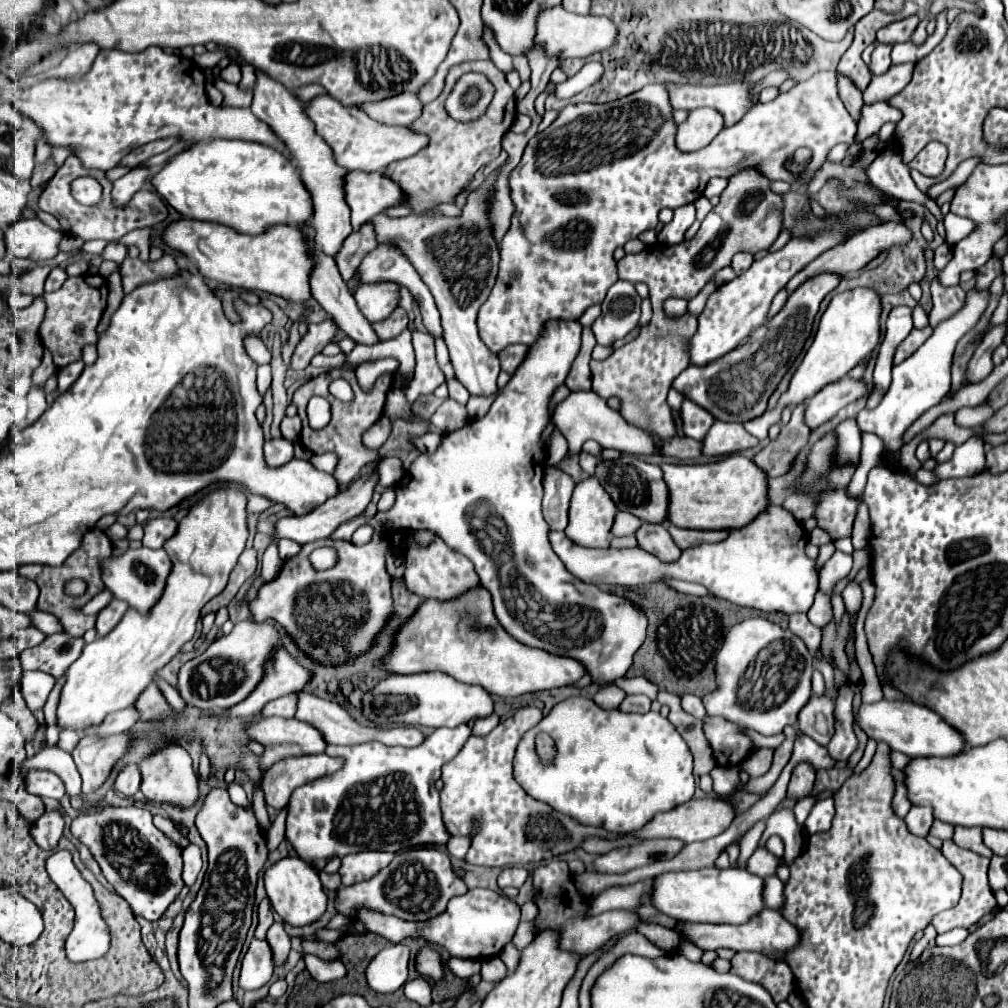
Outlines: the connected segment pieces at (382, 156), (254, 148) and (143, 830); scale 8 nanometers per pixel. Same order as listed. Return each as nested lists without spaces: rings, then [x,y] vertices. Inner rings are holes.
[[[317,96],[305,104],[305,112],[315,122],[317,134],[335,150],[337,164],[347,170],[363,170],[363,172],[383,172],[391,162],[409,158],[423,150],[429,142],[425,134],[415,134],[405,126],[387,126],[375,122],[363,108],[343,106],[339,100],[331,96]]]
[[[215,140],[209,144],[197,142],[189,150],[177,154],[169,164],[165,164],[163,170],[151,178],[151,182],[157,194],[185,218],[219,222],[245,234],[263,234],[265,230],[277,224],[305,226],[311,220],[313,212],[311,194],[307,194],[307,188],[299,178],[299,170],[293,166],[289,156],[261,142],[245,140]]]
[[[127,806],[85,812],[71,822],[71,834],[91,850],[103,876],[115,888],[115,892],[127,900],[135,916],[159,920],[181,892],[181,850],[155,828],[149,810]]]

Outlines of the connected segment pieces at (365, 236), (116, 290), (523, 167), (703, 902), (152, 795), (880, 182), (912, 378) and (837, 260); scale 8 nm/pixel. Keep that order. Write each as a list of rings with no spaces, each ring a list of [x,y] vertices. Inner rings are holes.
[[[365,222],[359,232],[353,232],[351,236],[345,238],[339,254],[335,254],[335,262],[339,266],[339,272],[345,282],[349,282],[359,268],[363,256],[371,252],[377,246],[377,234],[371,222]]]
[[[113,272],[111,278],[109,278],[109,304],[107,304],[107,310],[105,310],[99,326],[97,326],[97,332],[103,332],[103,330],[107,328],[107,320],[109,320],[111,314],[117,310],[117,306],[119,306],[121,300],[123,300],[123,296],[125,296],[125,294],[123,294],[123,288],[121,288],[121,276],[119,276],[119,272]]]
[[[819,72],[815,76],[811,76],[809,80],[797,84],[795,88],[791,88],[789,92],[783,92],[779,98],[775,98],[773,102],[769,104],[759,104],[755,106],[751,112],[747,112],[735,126],[731,128],[723,128],[719,132],[719,136],[707,144],[703,150],[697,150],[697,152],[689,152],[689,154],[683,154],[675,148],[675,122],[673,122],[673,110],[671,110],[671,104],[669,104],[669,96],[667,96],[667,90],[661,86],[661,84],[647,84],[643,90],[637,90],[635,94],[629,94],[627,98],[619,98],[615,102],[607,102],[607,104],[589,104],[589,102],[583,102],[583,104],[569,104],[567,108],[563,108],[559,112],[559,118],[543,132],[537,132],[527,148],[525,148],[525,154],[519,162],[519,166],[515,166],[515,170],[511,172],[511,178],[509,178],[509,188],[511,188],[511,200],[513,200],[513,206],[515,206],[515,214],[511,218],[511,230],[507,230],[507,234],[503,236],[503,242],[501,242],[501,264],[499,264],[499,276],[497,276],[497,282],[487,298],[487,302],[481,306],[479,310],[479,316],[477,316],[477,328],[479,328],[479,336],[485,343],[487,348],[493,352],[493,354],[499,354],[501,350],[505,350],[507,346],[511,344],[535,344],[537,338],[541,336],[541,330],[545,326],[545,322],[551,318],[551,320],[579,320],[579,316],[591,306],[591,304],[597,304],[597,302],[603,302],[607,290],[611,284],[617,282],[617,268],[615,268],[615,260],[613,260],[613,252],[615,248],[621,248],[625,246],[625,242],[629,242],[631,238],[637,238],[641,232],[645,230],[651,230],[657,226],[657,214],[661,208],[679,208],[679,206],[685,206],[689,202],[695,202],[707,182],[713,178],[713,176],[723,176],[723,178],[729,178],[733,176],[735,172],[739,172],[741,168],[747,168],[747,166],[757,166],[763,174],[767,174],[767,178],[773,178],[773,180],[783,180],[783,182],[799,182],[803,186],[809,186],[813,176],[817,174],[817,170],[827,162],[827,154],[833,146],[845,142],[845,144],[853,144],[853,138],[855,138],[855,120],[851,118],[851,114],[847,114],[847,108],[843,106],[839,94],[837,94],[837,80],[835,80],[835,72]],[[797,148],[809,148],[813,150],[813,160],[807,164],[807,168],[799,174],[791,174],[791,172],[785,172],[783,178],[781,178],[781,164],[785,162],[787,156],[791,156]]]
[[[705,866],[699,870],[667,872],[653,878],[651,900],[657,910],[675,920],[707,924],[743,924],[765,908],[763,888],[765,880],[747,872],[745,868],[719,870],[715,866]]]
[[[167,746],[165,750],[153,754],[141,762],[141,792],[149,802],[171,804],[179,810],[189,810],[199,802],[199,776],[193,770],[189,754],[181,746]]]
[[[887,148],[885,158],[875,158],[875,162],[867,168],[867,174],[869,174],[869,180],[873,182],[873,186],[877,186],[879,190],[893,194],[899,200],[919,202],[937,220],[943,220],[941,208],[935,204],[935,200],[931,200],[925,192],[921,192],[915,186],[915,182],[911,180],[911,174],[909,174],[909,166],[901,162],[901,156],[897,150]]]
[[[971,288],[967,292],[965,298],[965,306],[955,312],[953,316],[949,316],[947,320],[939,322],[937,328],[933,330],[933,334],[927,338],[927,342],[907,360],[903,360],[901,364],[893,366],[893,380],[891,386],[885,394],[885,398],[881,400],[881,404],[875,410],[861,410],[859,412],[859,428],[863,432],[875,432],[877,436],[881,436],[885,440],[885,452],[883,452],[883,460],[879,462],[881,466],[889,466],[889,458],[887,454],[893,454],[895,450],[899,450],[901,444],[901,436],[903,432],[931,406],[939,404],[941,398],[949,392],[951,388],[951,360],[953,360],[953,352],[957,342],[979,322],[981,314],[987,310],[989,304],[989,290],[979,290],[979,288]]]
[[[883,222],[877,226],[869,226],[861,232],[857,232],[855,236],[851,236],[845,244],[839,244],[827,252],[823,252],[819,258],[815,258],[807,268],[803,268],[799,274],[795,274],[795,278],[791,278],[791,282],[787,284],[787,290],[793,292],[801,282],[805,282],[807,278],[821,274],[821,272],[837,272],[841,276],[849,276],[859,272],[863,266],[867,266],[873,258],[877,258],[881,252],[889,250],[891,246],[899,246],[899,242],[911,242],[911,230],[905,224],[897,224],[897,222]]]

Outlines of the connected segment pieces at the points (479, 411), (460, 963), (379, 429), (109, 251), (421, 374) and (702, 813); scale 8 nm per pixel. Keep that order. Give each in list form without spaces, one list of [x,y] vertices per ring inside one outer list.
[[[497,390],[491,396],[471,396],[471,400],[467,402],[467,412],[471,418],[483,418],[491,406],[491,402],[501,394],[501,390]]]
[[[451,958],[447,966],[449,966],[451,972],[457,974],[459,978],[469,978],[469,976],[473,976],[473,974],[479,972],[481,962],[479,962],[479,960],[467,960],[467,958]]]
[[[387,416],[379,418],[379,424],[371,426],[365,434],[363,434],[363,446],[367,446],[369,450],[379,450],[379,446],[387,440],[391,432],[391,420]]]
[[[111,240],[111,242],[107,244],[107,248],[103,250],[101,256],[103,256],[105,260],[113,260],[113,262],[121,264],[121,262],[127,258],[127,248],[125,248],[123,244],[119,244],[117,240]]]
[[[412,332],[412,344],[415,352],[415,376],[404,390],[407,401],[412,405],[421,394],[433,394],[433,390],[445,382],[445,376],[435,358],[433,336],[427,332]]]
[[[703,798],[703,800],[689,800],[669,812],[661,812],[655,814],[655,818],[651,822],[647,822],[647,826],[643,826],[639,832],[633,832],[629,836],[635,836],[639,840],[655,840],[655,838],[677,838],[683,840],[685,844],[695,842],[695,840],[707,840],[713,838],[717,834],[721,834],[723,830],[727,830],[733,822],[733,808],[731,804],[727,804],[725,800],[719,798]]]

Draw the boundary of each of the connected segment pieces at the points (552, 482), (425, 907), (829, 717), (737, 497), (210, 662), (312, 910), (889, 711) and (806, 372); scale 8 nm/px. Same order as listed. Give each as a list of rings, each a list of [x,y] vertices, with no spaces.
[[[555,466],[545,468],[545,496],[543,496],[543,516],[551,530],[565,530],[569,520],[569,504],[575,482],[569,474]]]
[[[429,846],[419,850],[397,852],[393,862],[387,868],[383,868],[379,874],[375,874],[371,880],[365,880],[347,888],[341,886],[335,906],[343,914],[353,914],[353,908],[357,906],[369,906],[385,914],[391,914],[409,922],[417,922],[417,920],[427,920],[443,914],[449,900],[465,892],[467,892],[467,886],[459,876],[455,876],[445,848]]]
[[[811,696],[807,706],[799,712],[797,728],[811,736],[821,746],[829,744],[829,738],[833,736],[833,702],[827,696]]]
[[[731,454],[725,460],[703,466],[661,466],[669,486],[669,522],[679,528],[695,530],[739,530],[767,510],[767,474],[759,466],[741,456]]]
[[[241,622],[231,634],[215,640],[201,656],[185,662],[179,670],[177,690],[187,706],[199,710],[223,710],[241,702],[261,680],[267,656],[279,648],[277,630],[269,624]]]
[[[283,858],[265,870],[265,890],[271,908],[291,926],[307,926],[317,922],[327,908],[327,894],[323,892],[319,874],[301,858]]]
[[[881,700],[877,704],[863,704],[859,710],[859,724],[869,738],[875,738],[877,742],[881,740],[889,744],[891,750],[899,750],[903,754],[909,754],[911,758],[923,756],[951,758],[953,754],[961,754],[963,748],[969,748],[965,744],[965,736],[957,732],[953,726],[949,726],[935,710],[913,702]]]
[[[855,288],[855,290],[835,294],[831,298],[827,310],[821,316],[819,330],[813,338],[813,344],[809,346],[807,354],[803,356],[803,362],[795,370],[795,374],[789,382],[789,388],[779,396],[777,406],[773,410],[767,410],[763,416],[753,418],[751,422],[745,422],[743,428],[751,436],[765,440],[769,428],[781,420],[781,410],[785,410],[787,406],[795,408],[795,406],[807,402],[813,394],[823,390],[823,386],[843,378],[853,366],[857,366],[867,354],[871,354],[877,348],[879,338],[881,338],[879,336],[881,334],[879,314],[881,314],[881,300],[869,288]]]

